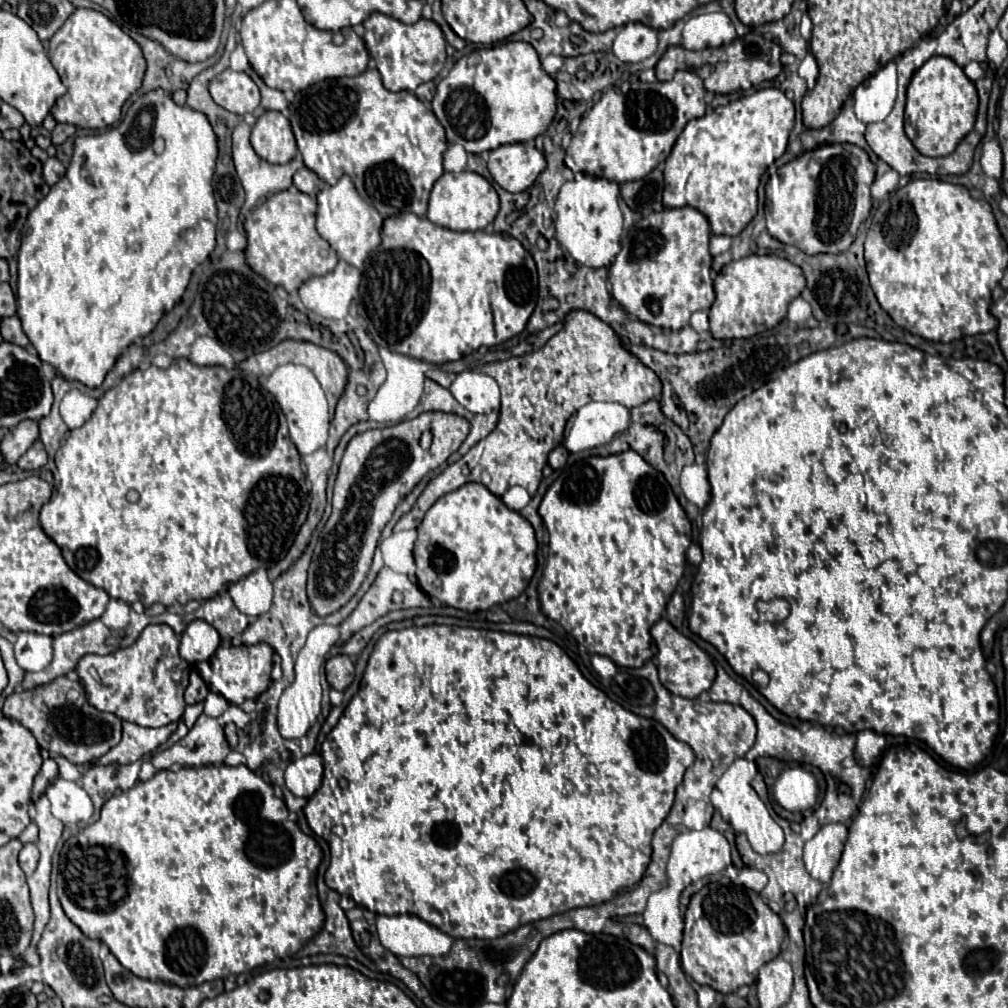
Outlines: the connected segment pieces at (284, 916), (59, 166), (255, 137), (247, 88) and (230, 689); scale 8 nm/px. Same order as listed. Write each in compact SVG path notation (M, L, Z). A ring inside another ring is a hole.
M202 766L202 768L178 768L158 770L150 780L138 782L132 790L114 794L102 806L98 822L86 826L80 834L66 840L60 852L60 876L58 898L66 916L90 938L108 944L118 962L138 978L160 980L176 986L198 986L208 980L240 974L264 966L274 958L296 954L304 942L314 938L324 924L324 912L316 892L316 870L322 860L322 848L310 836L306 836L296 822L288 818L288 808L282 798L274 794L270 782L252 772L248 766Z
M48 158L43 163L42 177L46 180L46 184L56 184L62 176L64 176L66 168L58 158Z
M264 112L250 136L256 154L270 164L286 164L296 156L296 140L290 120L280 112Z
M226 68L210 82L210 94L216 104L234 114L254 112L260 104L260 90L246 72Z
M254 644L254 646L220 646L210 660L196 664L196 670L206 680L211 692L224 696L230 704L242 704L248 698L258 698L270 684L270 670L272 670L272 654L274 650L268 644Z

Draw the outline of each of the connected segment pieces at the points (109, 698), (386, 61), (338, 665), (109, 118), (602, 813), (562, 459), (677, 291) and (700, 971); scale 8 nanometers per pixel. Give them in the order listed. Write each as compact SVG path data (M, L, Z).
M148 624L138 640L128 648L120 648L106 656L86 654L78 662L76 672L88 694L88 702L96 710L116 714L120 720L138 726L158 728L178 722L184 714L186 704L182 694L190 674L190 664L180 658L178 644L180 640L168 624Z
M374 12L366 22L364 22L364 42L368 46L368 52L372 60L376 62L378 72L382 74L384 86L392 92L408 90L414 92L422 82L434 80L438 72L444 68L446 62L446 40L440 30L440 26L434 20L420 18L416 24L406 26L404 22Z
M338 654L326 662L326 680L334 690L344 692L354 680L354 664L348 656Z
M76 8L62 28L50 38L48 58L68 88L52 106L56 122L68 122L78 128L106 128L120 120L122 104L142 84L146 62L138 44L122 32L108 16L90 8Z
M430 624L430 626L414 626L414 628L404 628L404 630L392 630L386 632L374 646L360 690L358 694L350 700L346 706L344 714L340 716L338 724L332 728L332 732L326 736L322 744L322 760L324 760L324 780L322 786L316 790L316 794L308 800L304 814L306 820L316 836L322 836L328 846L330 846L330 868L326 870L326 886L336 890L338 894L350 896L358 906L368 908L370 912L376 914L414 914L428 924L436 926L438 930L446 932L452 938L498 938L504 936L524 924L536 922L550 918L554 914L568 912L572 908L582 908L582 906L596 906L602 902L612 900L618 894L630 892L638 886L646 872L646 864L650 864L650 840L654 830L664 822L668 816L672 802L674 802L674 792L678 784L682 782L682 776L688 766L694 762L694 752L688 744L676 740L660 722L636 716L622 708L618 702L612 702L602 690L592 686L576 666L576 662L552 640L546 638L536 638L536 636L522 636L522 634L506 634L506 632L496 632L496 630L478 630L478 628L460 628L460 626L440 626L440 624Z
M558 446L558 448L554 448L554 450L550 452L548 462L550 462L550 466L552 466L553 469L560 469L566 464L566 458L568 458L568 450L566 450L564 446Z
M690 206L664 208L638 220L608 270L612 296L644 324L668 330L688 326L692 312L708 310L714 302L708 240L710 224L706 216Z
M712 882L704 886L692 896L684 920L686 928L680 952L682 970L696 984L706 984L722 994L752 984L758 970L780 954L786 936L782 918L764 904L760 894L734 884L722 886Z

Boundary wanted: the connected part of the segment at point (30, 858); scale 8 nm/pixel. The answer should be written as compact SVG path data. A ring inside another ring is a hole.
M24 844L22 852L20 852L20 868L24 870L26 876L30 876L36 870L38 864L38 848L36 844Z

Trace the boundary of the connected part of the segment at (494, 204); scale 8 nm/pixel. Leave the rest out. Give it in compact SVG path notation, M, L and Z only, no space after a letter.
M444 172L432 188L426 216L430 222L450 230L476 232L476 230L484 230L486 224L494 222L498 210L500 210L498 194L486 178L482 178L476 172L460 172L460 174Z

